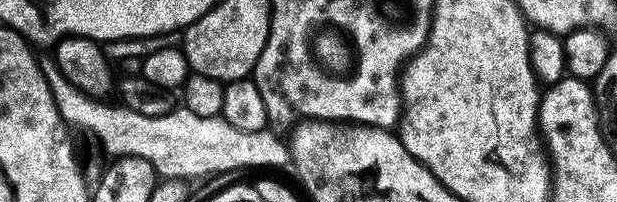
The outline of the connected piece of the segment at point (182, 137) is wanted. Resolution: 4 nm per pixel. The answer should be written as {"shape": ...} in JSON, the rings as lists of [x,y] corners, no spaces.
{"shape":[[[56,59],[41,60],[47,86],[55,98],[55,106],[65,123],[87,128],[105,147],[109,158],[138,156],[147,158],[158,177],[209,176],[212,172],[233,172],[236,168],[281,168],[290,163],[288,143],[273,133],[235,130],[220,116],[199,118],[184,106],[174,107],[165,116],[144,116],[124,106],[116,106],[101,98],[90,98],[79,91],[57,69]]]}

